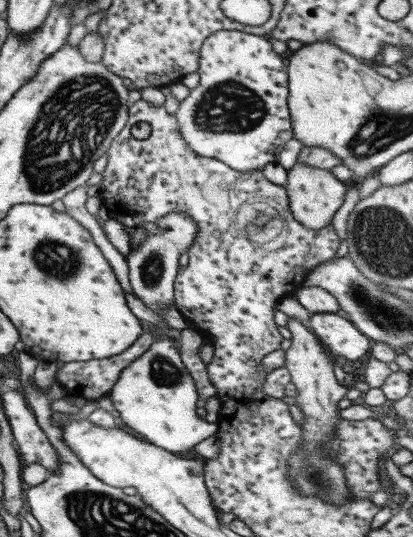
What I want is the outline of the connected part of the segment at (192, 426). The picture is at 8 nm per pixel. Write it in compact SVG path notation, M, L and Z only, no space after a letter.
M162 316L160 320L164 323L156 325L156 329L160 329L158 339L137 360L121 371L108 396L120 419L133 434L142 435L156 447L181 457L197 457L192 448L200 441L215 435L218 426L196 414L196 404L200 399L196 384L190 372L185 369L179 350L174 348L174 341L170 338L171 327Z

